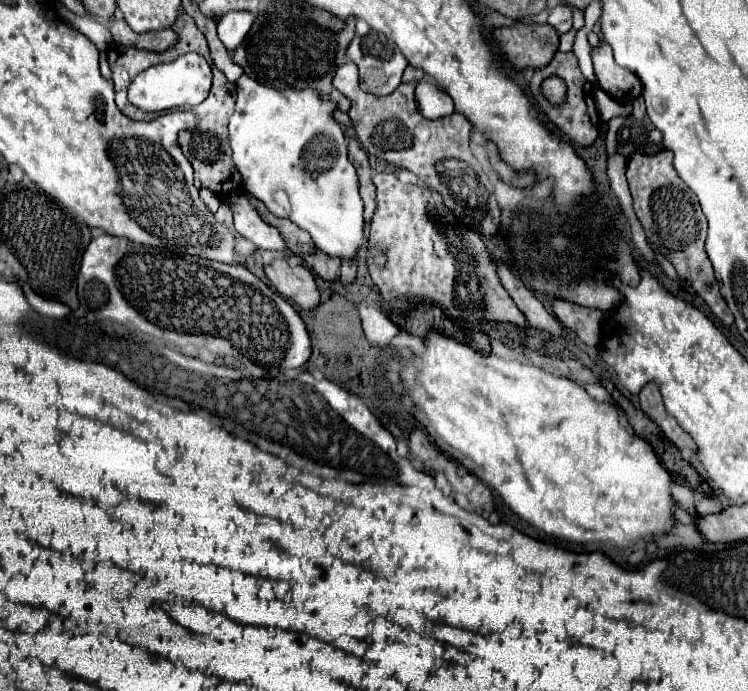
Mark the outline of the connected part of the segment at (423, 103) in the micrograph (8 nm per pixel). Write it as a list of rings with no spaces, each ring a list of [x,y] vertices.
[[[419,81],[415,87],[415,99],[421,115],[425,115],[427,119],[439,119],[453,113],[453,99],[433,83]]]

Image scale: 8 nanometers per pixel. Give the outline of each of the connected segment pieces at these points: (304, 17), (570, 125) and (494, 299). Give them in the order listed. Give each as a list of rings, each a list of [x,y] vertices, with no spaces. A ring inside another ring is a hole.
[[[279,1],[279,3],[269,3],[267,7],[261,7],[257,13],[257,19],[253,21],[253,27],[249,29],[247,37],[243,39],[243,43],[233,51],[233,59],[237,65],[241,65],[245,69],[245,75],[249,75],[251,79],[265,83],[269,87],[277,87],[277,89],[315,89],[321,93],[323,99],[335,101],[337,107],[341,111],[349,111],[351,103],[345,95],[341,95],[335,87],[333,87],[333,75],[337,71],[337,67],[345,61],[345,51],[351,43],[355,35],[355,19],[347,19],[343,21],[335,21],[327,11],[319,11],[307,3],[299,3],[299,1]]]
[[[555,53],[553,61],[543,67],[543,69],[535,69],[535,75],[529,83],[531,87],[531,93],[533,97],[537,99],[539,107],[547,113],[547,117],[575,143],[575,145],[581,145],[581,147],[589,147],[597,137],[599,137],[599,127],[601,127],[601,119],[599,119],[599,111],[595,107],[595,95],[593,95],[593,85],[583,77],[579,65],[577,65],[577,57],[573,53]],[[547,77],[561,77],[567,85],[567,95],[565,95],[565,101],[561,105],[555,105],[555,103],[549,103],[543,93],[541,93],[541,83],[547,79]]]
[[[381,173],[373,177],[377,187],[377,211],[369,227],[369,249],[383,251],[387,261],[383,267],[373,265],[369,257],[369,273],[373,283],[379,287],[379,293],[387,303],[397,297],[429,297],[441,305],[445,305],[447,313],[459,321],[505,321],[523,327],[525,317],[511,301],[509,293],[503,289],[497,277],[497,269],[487,255],[485,239],[467,229],[443,203],[439,197],[429,193],[423,185],[405,185],[393,173]]]

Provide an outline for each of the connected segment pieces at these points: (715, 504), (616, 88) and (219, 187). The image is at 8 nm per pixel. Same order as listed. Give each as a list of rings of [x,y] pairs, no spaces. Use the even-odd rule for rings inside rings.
[[[705,497],[705,499],[701,499],[701,501],[697,503],[697,513],[699,513],[699,515],[717,513],[717,511],[721,511],[721,509],[723,509],[721,503],[719,503],[717,499],[711,499],[711,497]]]
[[[601,39],[599,47],[595,47],[591,55],[593,55],[597,83],[603,91],[607,91],[611,97],[619,101],[631,101],[637,95],[641,95],[643,85],[639,77],[633,71],[623,69],[615,63],[613,51],[605,39]]]
[[[211,63],[211,69],[213,69],[213,87],[209,97],[201,105],[189,109],[197,117],[197,127],[187,133],[181,131],[179,145],[183,147],[183,151],[187,151],[187,159],[191,161],[195,169],[195,187],[197,189],[205,187],[213,191],[217,197],[221,197],[221,193],[231,195],[233,189],[243,189],[241,175],[237,173],[233,165],[229,133],[227,133],[227,123],[229,123],[229,117],[233,115],[237,93],[235,93],[235,87],[225,79],[225,75],[215,67],[215,63]]]

